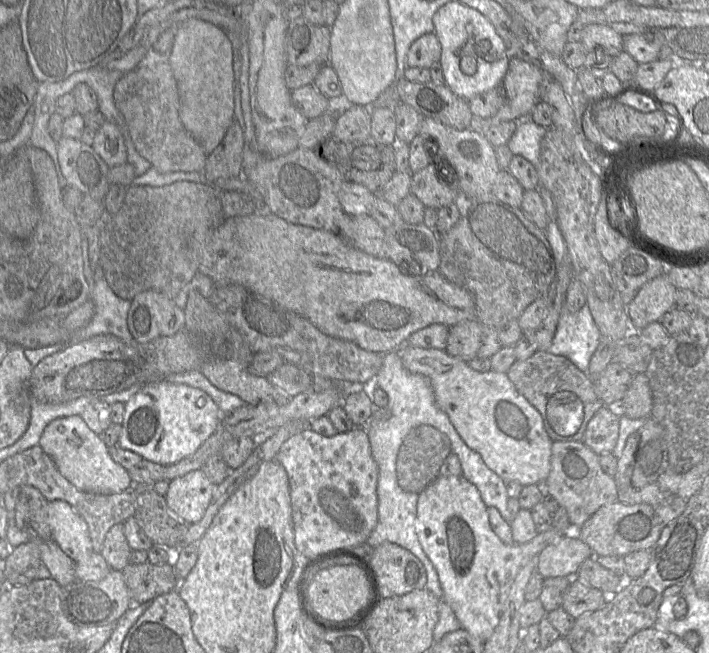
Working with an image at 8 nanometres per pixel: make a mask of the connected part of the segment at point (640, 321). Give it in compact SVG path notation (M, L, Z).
M665 274L643 285L627 305L627 315L632 328L642 330L652 322L659 322L661 317L675 306L676 291L677 288Z

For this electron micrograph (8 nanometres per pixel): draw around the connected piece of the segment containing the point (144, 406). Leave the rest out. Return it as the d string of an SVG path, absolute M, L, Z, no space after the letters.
M165 380L150 382L125 403L118 446L163 466L191 456L220 427L221 412L199 388Z

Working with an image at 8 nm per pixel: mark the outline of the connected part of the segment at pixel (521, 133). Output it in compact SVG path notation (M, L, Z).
M530 119L515 121L518 121L516 131L506 146L513 155L522 156L534 167L538 167L541 141L546 134L547 128L537 125Z

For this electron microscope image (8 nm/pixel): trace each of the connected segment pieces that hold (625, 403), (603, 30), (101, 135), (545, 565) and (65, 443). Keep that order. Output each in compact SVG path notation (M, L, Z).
M644 373L634 374L633 380L626 391L622 401L613 408L618 407L620 411L631 419L650 418L652 410L652 396L648 383L648 379Z
M586 25L582 31L581 43L588 52L602 48L608 56L615 57L623 50L623 36L612 28L600 25Z
M105 120L96 131L91 147L110 168L127 162L124 136L115 123Z
M570 533L538 554L536 570L544 578L574 578L581 564L590 557L594 557L591 548L578 536Z
M80 415L51 421L45 427L38 445L53 459L60 473L81 491L116 494L132 486L129 472L112 459L101 436L94 433Z

